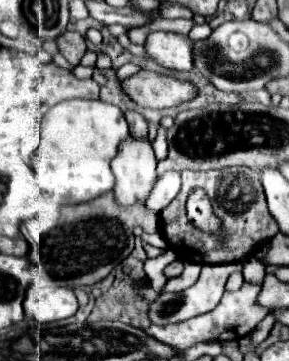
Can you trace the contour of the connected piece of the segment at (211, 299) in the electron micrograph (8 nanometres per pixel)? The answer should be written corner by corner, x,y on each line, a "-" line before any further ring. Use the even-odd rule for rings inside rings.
230,262
230,264
204,264
202,266
202,274
198,278
198,282
178,294
172,294
172,292
164,292
158,296
158,300
150,306
150,320
158,326
164,326
164,324
176,324
176,322
182,322
182,320
188,320
188,318
194,318
194,316
200,316
200,314
206,314
210,310
214,310
224,294
224,284
226,280
233,272
242,272
242,262

